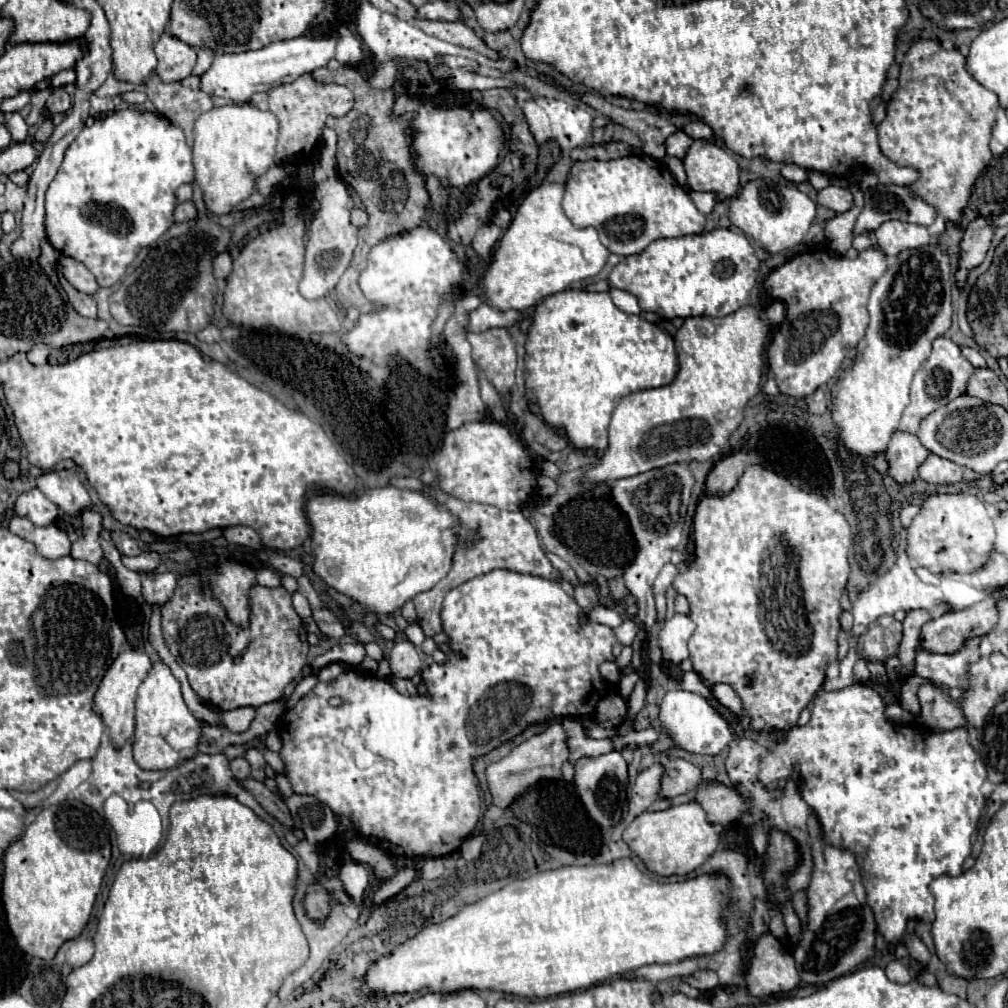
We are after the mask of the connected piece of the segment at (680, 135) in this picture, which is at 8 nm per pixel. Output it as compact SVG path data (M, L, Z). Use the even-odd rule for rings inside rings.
M678 131L666 139L666 155L676 157L676 159L684 159L690 143L692 143L692 139L684 131Z

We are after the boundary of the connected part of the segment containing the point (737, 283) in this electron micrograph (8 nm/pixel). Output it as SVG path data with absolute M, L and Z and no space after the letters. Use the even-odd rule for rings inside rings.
M714 229L700 235L686 235L676 239L660 239L650 243L642 253L630 255L624 261L620 261L610 277L610 287L624 289L638 297L638 303L644 311L652 311L660 315L662 319L672 317L724 317L748 303L750 291L756 285L760 261L754 253L754 247L750 245L748 237L742 233L734 233L730 229Z

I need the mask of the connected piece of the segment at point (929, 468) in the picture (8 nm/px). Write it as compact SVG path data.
M934 453L928 455L928 459L918 467L918 477L928 481L928 483L960 483L964 481L962 477L962 467L956 465L954 461L942 459Z

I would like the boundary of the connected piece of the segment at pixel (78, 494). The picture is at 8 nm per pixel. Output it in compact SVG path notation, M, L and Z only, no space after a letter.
M52 471L38 477L38 489L68 515L80 515L90 507L90 495L74 471Z

